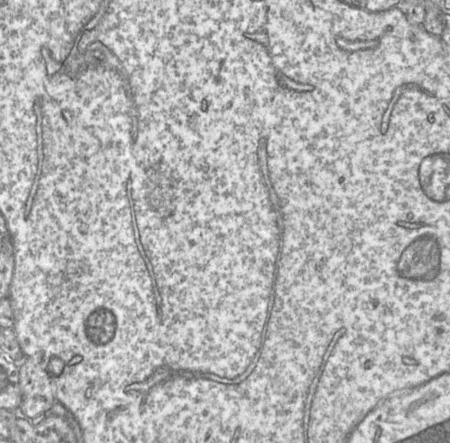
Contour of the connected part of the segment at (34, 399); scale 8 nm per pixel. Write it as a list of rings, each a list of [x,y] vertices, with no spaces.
[[[33,357],[24,358],[18,365],[22,394],[18,413],[27,419],[47,413],[56,402],[54,387],[47,373]]]

